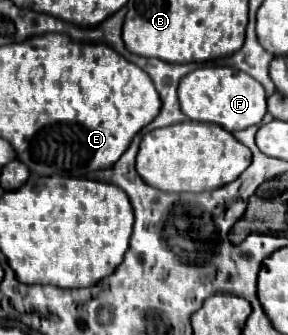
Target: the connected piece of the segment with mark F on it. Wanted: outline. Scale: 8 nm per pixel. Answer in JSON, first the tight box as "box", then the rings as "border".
{"box":[178,67,266,133],"border":[[[200,67],[188,73],[178,87],[178,101],[182,113],[192,121],[216,123],[230,133],[258,125],[266,113],[264,87],[250,75],[230,67]]]}

